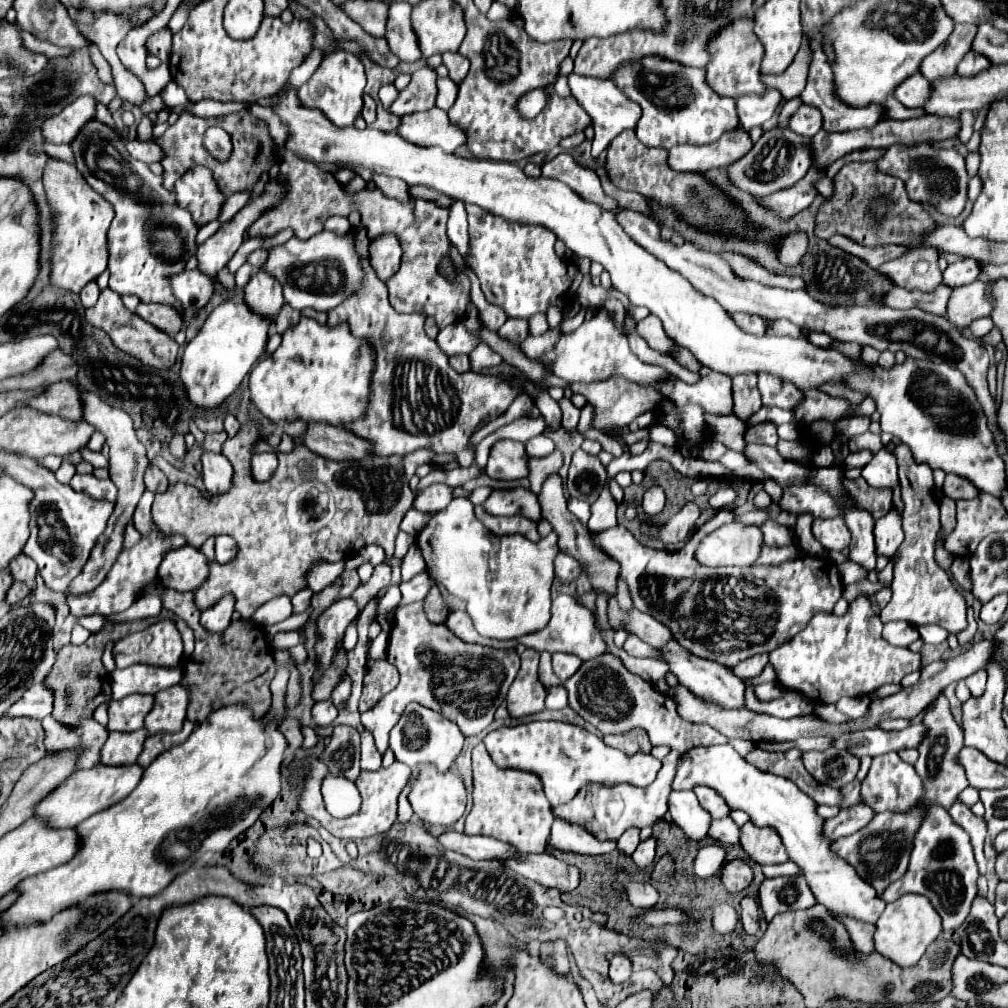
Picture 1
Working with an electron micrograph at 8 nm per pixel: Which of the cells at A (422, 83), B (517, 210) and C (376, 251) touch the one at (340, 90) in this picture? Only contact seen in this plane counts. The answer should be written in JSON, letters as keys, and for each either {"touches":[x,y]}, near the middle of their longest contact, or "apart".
{"A":"apart","B":{"touches":[321,112]},"C":"apart"}

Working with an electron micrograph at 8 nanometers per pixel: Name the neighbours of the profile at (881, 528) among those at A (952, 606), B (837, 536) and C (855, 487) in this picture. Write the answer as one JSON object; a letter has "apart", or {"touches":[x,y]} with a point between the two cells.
{"A":{"touches":[903,535]},"B":"apart","C":{"touches":[884,514]}}

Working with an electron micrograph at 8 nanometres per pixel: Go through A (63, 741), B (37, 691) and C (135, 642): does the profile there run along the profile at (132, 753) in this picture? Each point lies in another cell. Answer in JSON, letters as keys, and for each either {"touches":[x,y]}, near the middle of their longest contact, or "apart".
{"A":{"touches":[102,746]},"B":"apart","C":"apart"}

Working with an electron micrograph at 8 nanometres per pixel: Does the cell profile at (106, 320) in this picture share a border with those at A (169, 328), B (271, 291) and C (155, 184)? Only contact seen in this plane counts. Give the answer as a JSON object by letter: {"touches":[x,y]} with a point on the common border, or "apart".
{"A":{"touches":[152,325]},"B":"apart","C":{"touches":[114,291]}}

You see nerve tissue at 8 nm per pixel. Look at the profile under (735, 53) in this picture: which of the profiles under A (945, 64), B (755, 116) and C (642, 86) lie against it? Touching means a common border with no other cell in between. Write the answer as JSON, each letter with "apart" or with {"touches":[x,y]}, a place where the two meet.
{"A":"apart","B":{"touches":[752,93]},"C":{"touches":[713,89]}}

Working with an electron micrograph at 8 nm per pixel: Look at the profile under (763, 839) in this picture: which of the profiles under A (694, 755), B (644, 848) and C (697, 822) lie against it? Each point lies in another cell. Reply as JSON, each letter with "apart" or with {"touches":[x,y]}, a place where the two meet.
{"A":{"touches":[775,832]},"B":"apart","C":"apart"}

